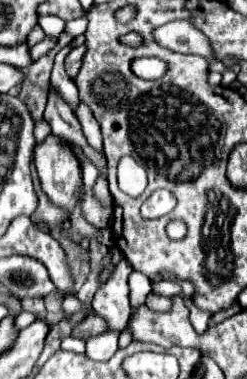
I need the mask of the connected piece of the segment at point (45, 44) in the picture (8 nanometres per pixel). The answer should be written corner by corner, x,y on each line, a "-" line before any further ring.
44,38
40,44
36,44
32,50
30,50
30,56
32,56
32,60
38,60
38,58
42,58
52,46
56,44
56,40
50,40
50,38

